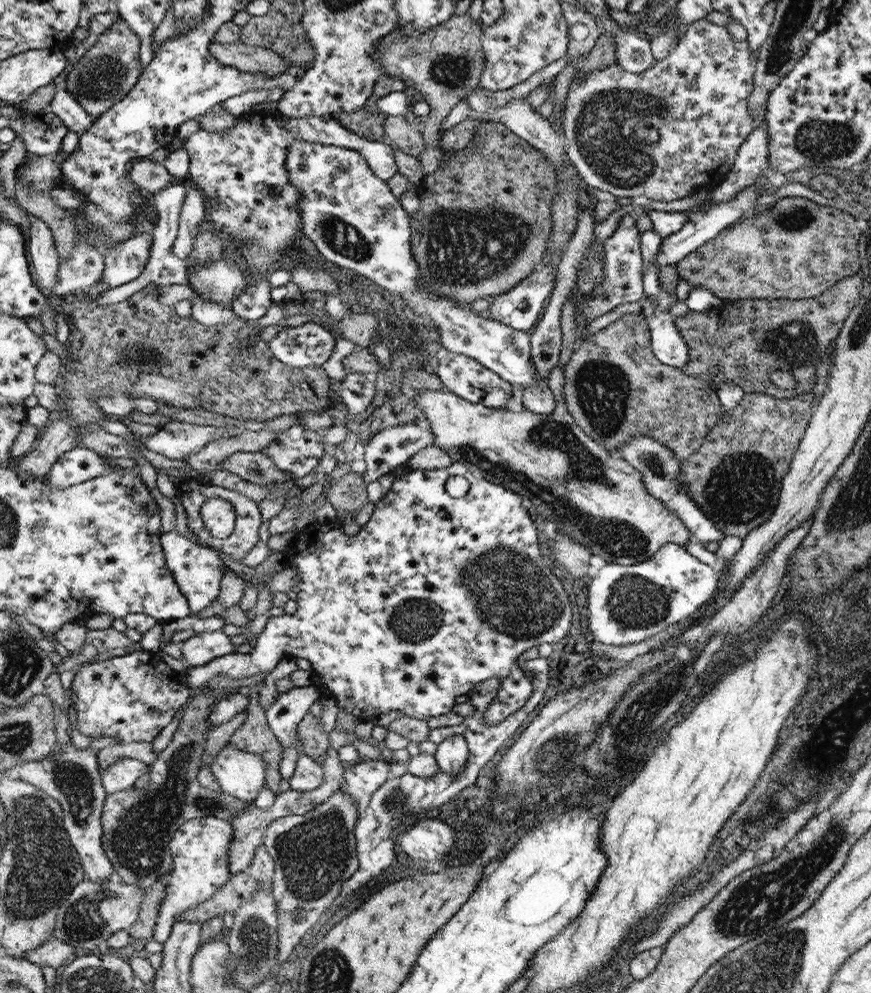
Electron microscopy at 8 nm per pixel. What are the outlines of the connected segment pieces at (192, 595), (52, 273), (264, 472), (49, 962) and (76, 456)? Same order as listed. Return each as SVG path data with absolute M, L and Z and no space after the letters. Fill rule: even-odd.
M174 530L164 533L163 546L164 552L167 552L167 567L171 569L172 576L187 596L192 614L204 610L220 593L224 567L226 567L224 560L220 559L216 549L212 550L193 542Z
M29 214L31 219L27 256L31 257L31 272L35 276L36 284L44 291L54 290L58 281L58 263L55 243L46 223Z
M236 452L225 458L221 466L248 482L265 486L289 481L284 472L276 467L264 452Z
M49 939L38 948L32 948L30 952L27 952L25 958L40 965L41 968L52 966L52 968L60 970L63 965L72 961L79 953L78 948L70 944L56 939Z
M78 446L66 452L52 465L47 478L50 484L64 489L95 479L96 476L110 474L112 468L116 470L116 466L112 467L106 456Z

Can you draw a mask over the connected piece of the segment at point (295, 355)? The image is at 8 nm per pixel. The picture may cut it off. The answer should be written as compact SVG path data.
M306 322L297 328L286 327L269 341L274 356L291 367L322 367L336 344L324 326Z

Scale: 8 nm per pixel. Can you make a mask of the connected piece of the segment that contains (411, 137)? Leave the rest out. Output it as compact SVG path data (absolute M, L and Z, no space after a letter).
M388 115L384 120L383 128L385 141L390 145L396 144L402 152L410 156L418 156L425 149L422 134L406 121L406 115Z

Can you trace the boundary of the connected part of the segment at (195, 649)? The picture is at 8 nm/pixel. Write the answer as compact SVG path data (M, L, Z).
M223 631L196 633L181 644L183 661L190 667L202 667L216 658L237 653L231 637Z

